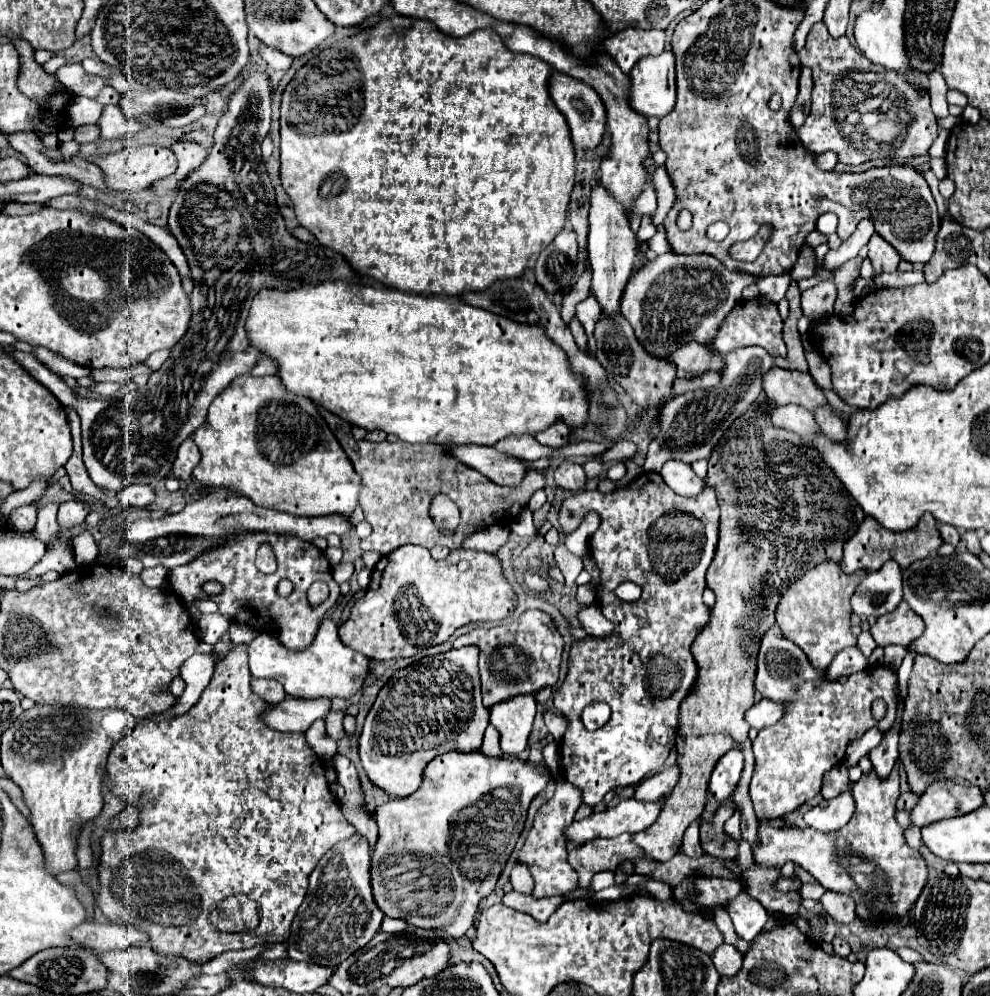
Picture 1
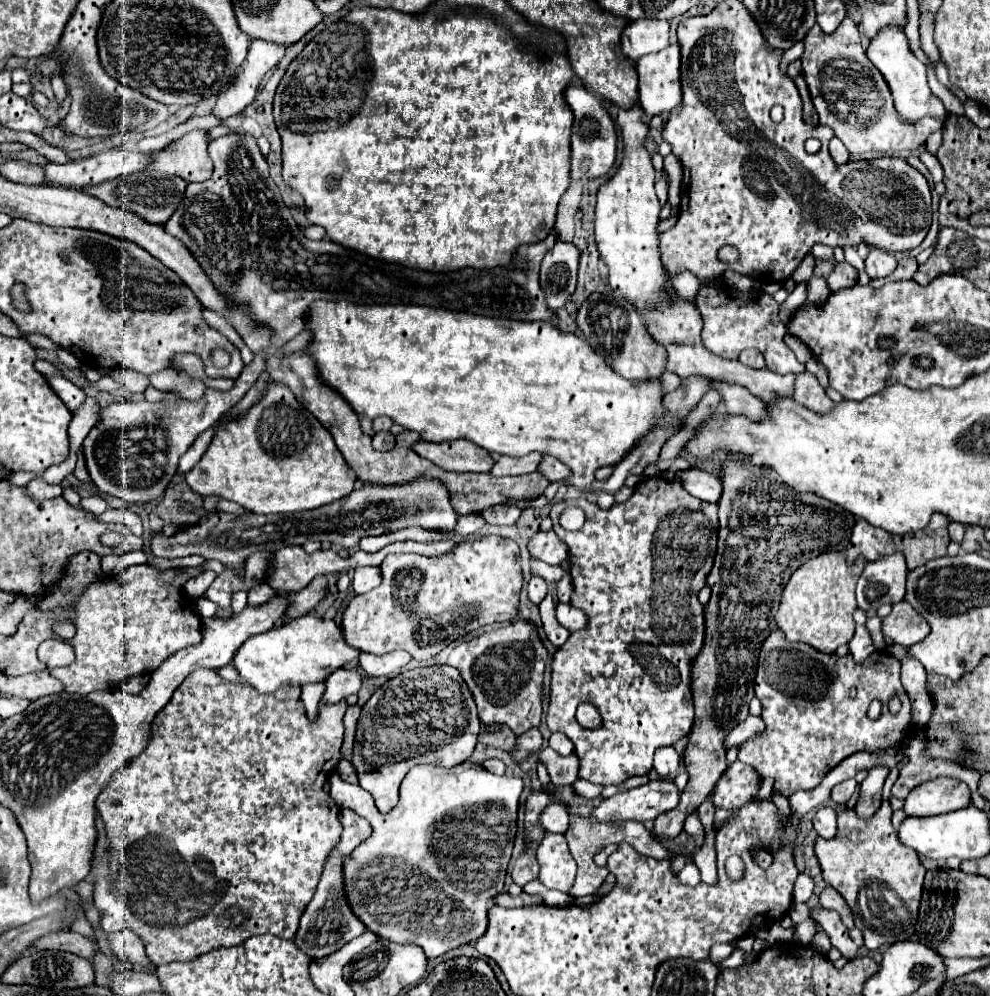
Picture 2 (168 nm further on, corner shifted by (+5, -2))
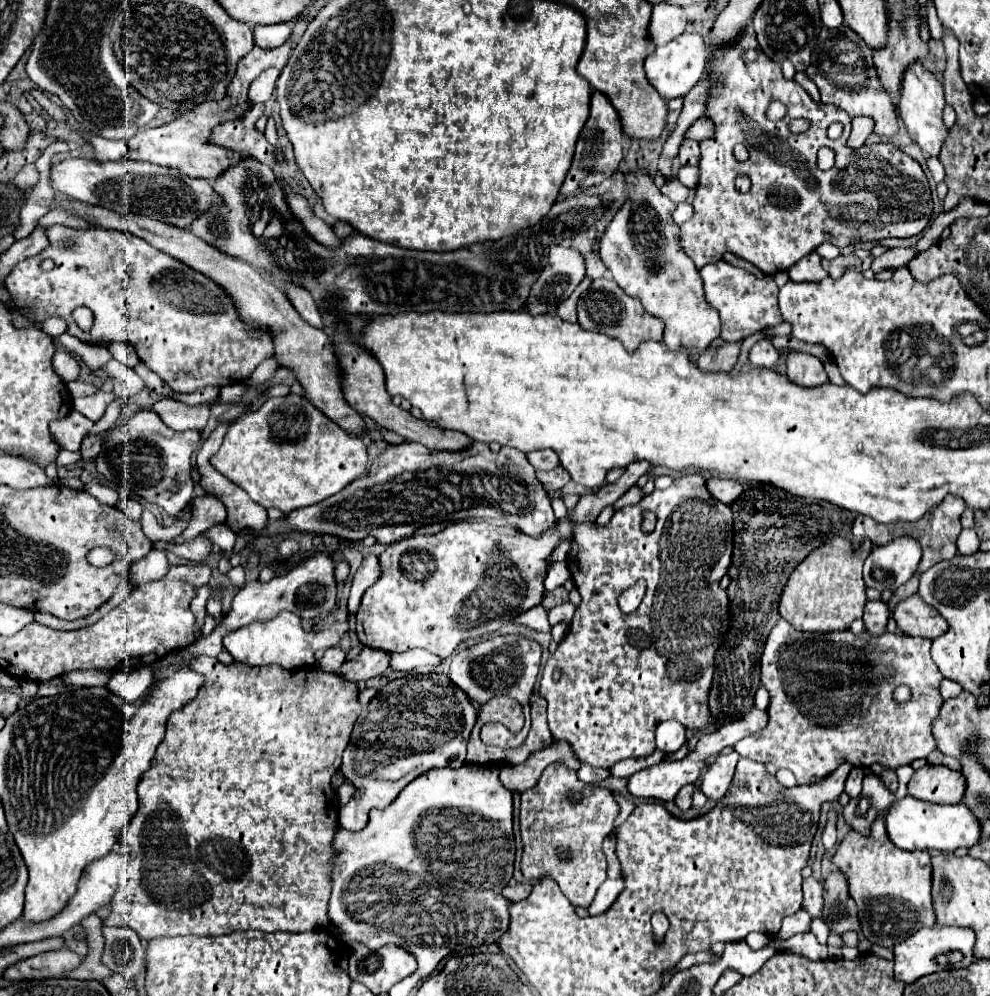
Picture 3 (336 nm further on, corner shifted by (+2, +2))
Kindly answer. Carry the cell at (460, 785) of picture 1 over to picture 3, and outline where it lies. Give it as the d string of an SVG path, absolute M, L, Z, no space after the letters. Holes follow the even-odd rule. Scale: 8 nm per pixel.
M463 765L461 769L433 769L423 777L417 777L399 793L399 797L385 809L371 809L369 823L361 831L345 831L340 825L337 827L333 847L337 847L335 867L329 873L333 891L329 899L329 923L339 929L343 941L363 943L369 949L379 949L383 945L397 945L407 949L419 963L419 979L431 975L435 967L447 955L455 951L463 951L469 947L479 947L485 943L495 943L503 933L507 933L509 925L509 901L501 895L503 887L509 883L513 875L515 863L515 839L513 839L513 801L511 793L499 783L499 769L497 767L479 767L479 765Z

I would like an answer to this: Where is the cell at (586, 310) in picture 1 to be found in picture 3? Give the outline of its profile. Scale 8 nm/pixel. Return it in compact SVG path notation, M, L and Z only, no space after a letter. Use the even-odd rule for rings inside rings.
M685 202L677 206L676 210L673 212L672 217L675 223L678 225L688 221L694 214L694 210L691 204Z

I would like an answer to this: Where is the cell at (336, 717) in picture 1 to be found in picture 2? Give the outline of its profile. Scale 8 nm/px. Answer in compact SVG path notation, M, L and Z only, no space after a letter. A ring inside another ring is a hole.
M196 669L194 673L190 673L184 679L184 683L174 691L170 703L154 717L152 737L144 753L132 757L128 765L116 771L110 783L106 785L106 789L96 799L96 809L100 805L100 815L106 825L108 863L110 863L108 877L98 879L94 883L94 907L100 913L102 929L106 933L130 929L136 935L140 935L146 945L148 959L158 967L174 961L180 963L194 961L196 957L218 947L236 947L252 935L270 933L280 939L292 939L298 929L300 915L314 895L322 863L328 851L338 843L342 835L342 825L338 823L340 807L334 803L330 793L326 795L322 785L326 783L330 771L336 769L340 761L340 747L344 739L344 725L342 725L344 713L346 713L346 701L340 701L336 705L326 705L320 707L318 721L310 723L306 719L302 701L278 701L274 699L274 695L262 695L250 685L232 685L210 669ZM232 905L244 909L244 913L248 915L248 919L240 927L228 927L228 921L222 917L224 909Z

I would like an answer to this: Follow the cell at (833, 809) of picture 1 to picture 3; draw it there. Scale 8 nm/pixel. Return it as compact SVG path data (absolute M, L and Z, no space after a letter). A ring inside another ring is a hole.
M835 811L829 813L829 823L823 831L823 845L825 845L825 851L831 851L835 845L837 845L837 831L835 831Z

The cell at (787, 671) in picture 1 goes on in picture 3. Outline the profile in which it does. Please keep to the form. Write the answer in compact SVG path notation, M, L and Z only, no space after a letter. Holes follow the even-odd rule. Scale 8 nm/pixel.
M779 619L767 637L761 657L761 683L771 693L771 705L767 709L769 723L763 731L735 743L735 751L741 757L793 771L799 785L807 785L811 777L827 777L841 763L851 763L855 767L871 767L877 763L895 771L901 765L911 765L911 761L919 757L927 757L935 749L931 727L943 705L939 693L943 675L933 663L929 649L931 641L921 637L889 631L871 637L867 631L853 635L849 629L835 633L803 633L789 621ZM901 683L911 687L911 699L907 703L897 703L893 699L893 691Z

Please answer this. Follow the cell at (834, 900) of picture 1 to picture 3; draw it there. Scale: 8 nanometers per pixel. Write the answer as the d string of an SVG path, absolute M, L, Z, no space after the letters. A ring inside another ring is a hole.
M833 871L825 879L825 891L823 891L823 921L829 927L829 931L843 935L845 931L859 931L859 913L853 897L847 889L847 879L843 873Z

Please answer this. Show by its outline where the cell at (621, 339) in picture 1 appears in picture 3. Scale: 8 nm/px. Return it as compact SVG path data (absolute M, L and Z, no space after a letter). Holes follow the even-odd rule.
M595 279L589 289L579 297L577 301L577 315L579 315L579 325L583 329L589 327L599 327L599 331L617 337L623 345L627 345L629 351L637 349L639 343L643 341L661 341L663 337L663 321L659 317L651 317L641 305L639 299L623 293L623 289L613 281L613 279Z

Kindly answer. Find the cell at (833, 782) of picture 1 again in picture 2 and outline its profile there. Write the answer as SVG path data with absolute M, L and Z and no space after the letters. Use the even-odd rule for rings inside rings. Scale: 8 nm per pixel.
M848 779L848 781L844 781L844 783L840 783L840 785L836 785L834 789L832 789L832 801L834 803L840 803L840 805L844 805L850 797L852 797L852 793L854 793L854 789L856 789L856 781L854 779Z

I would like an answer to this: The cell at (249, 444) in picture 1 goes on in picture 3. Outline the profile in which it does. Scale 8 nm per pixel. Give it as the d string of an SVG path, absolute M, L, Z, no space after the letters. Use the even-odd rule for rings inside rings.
M291 393L287 397L271 397L257 413L239 417L235 425L229 427L221 449L211 457L211 465L229 481L247 491L255 503L263 505L265 509L277 507L289 513L315 505L361 477L367 467L367 449L359 437L349 435L335 421L325 417L325 413L321 413L309 399Z

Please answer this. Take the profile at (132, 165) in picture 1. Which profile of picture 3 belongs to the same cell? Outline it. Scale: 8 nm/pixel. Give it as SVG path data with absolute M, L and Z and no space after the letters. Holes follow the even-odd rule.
M255 105L247 117L237 119L237 121L225 121L221 125L217 125L213 129L211 141L235 151L245 151L251 153L251 157L255 157L257 161L275 167L277 159L275 159L275 147L265 139L263 133L259 133L255 129L255 121L259 117L263 117L263 107L265 105Z

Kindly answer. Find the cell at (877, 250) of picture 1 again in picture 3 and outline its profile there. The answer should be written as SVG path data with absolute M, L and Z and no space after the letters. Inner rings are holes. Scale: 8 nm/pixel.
M909 247L909 249L889 249L881 257L873 259L871 269L873 269L873 273L885 271L885 269L897 269L897 267L907 265L915 255L919 255L919 251L915 247Z

